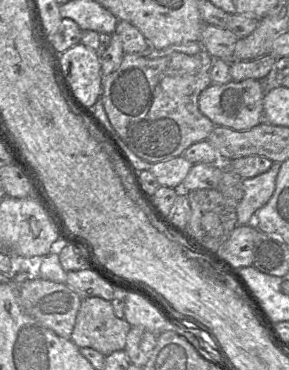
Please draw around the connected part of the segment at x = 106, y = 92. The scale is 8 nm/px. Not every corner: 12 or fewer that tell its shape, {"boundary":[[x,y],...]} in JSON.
{"boundary":[[205,49],[125,53],[101,99],[127,147],[151,164],[215,125]]}

